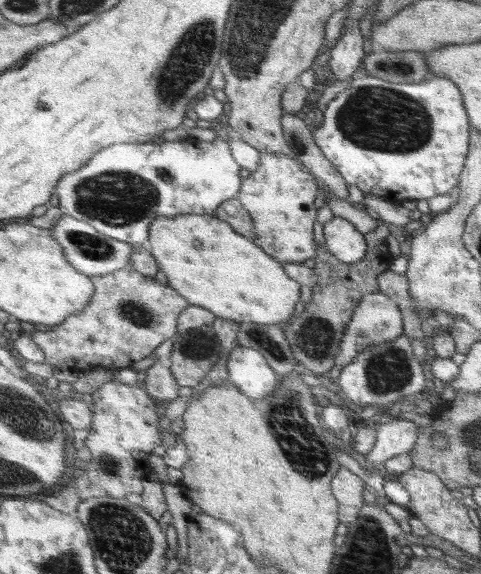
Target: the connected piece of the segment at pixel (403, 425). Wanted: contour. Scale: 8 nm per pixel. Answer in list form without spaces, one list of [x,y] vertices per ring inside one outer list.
[[[393,419],[392,422],[378,424],[376,441],[366,454],[366,462],[376,468],[387,459],[408,453],[416,447],[419,425],[408,420]]]

